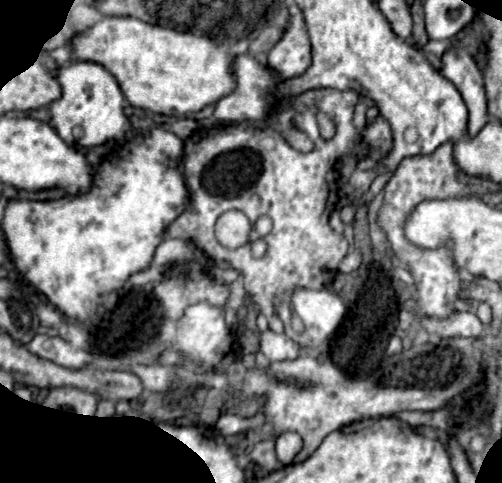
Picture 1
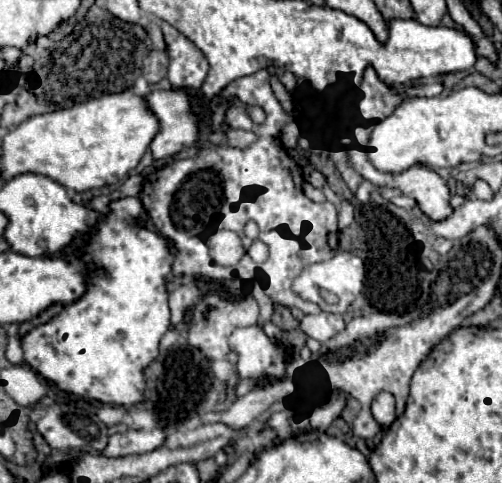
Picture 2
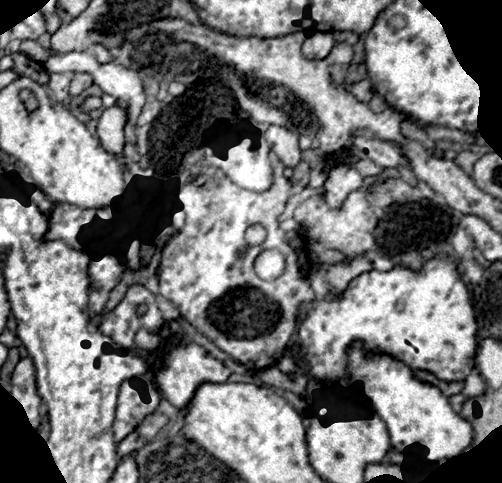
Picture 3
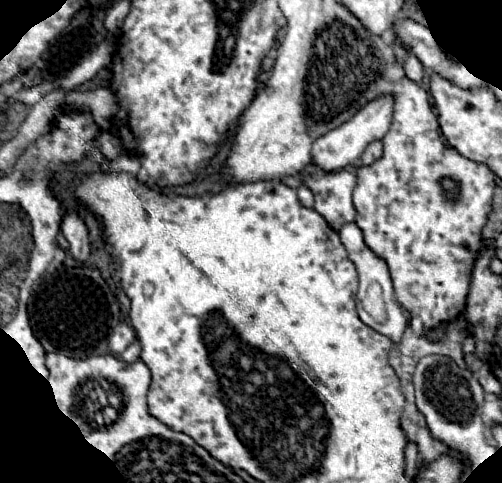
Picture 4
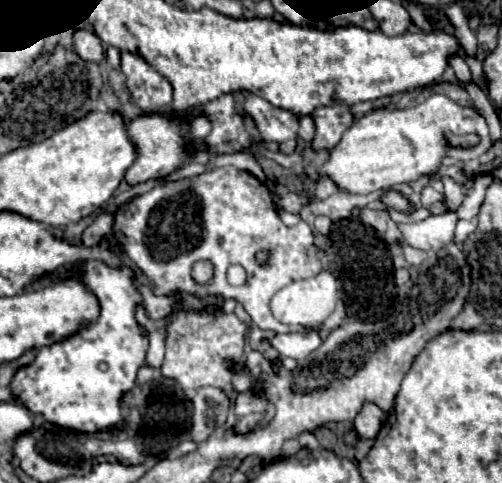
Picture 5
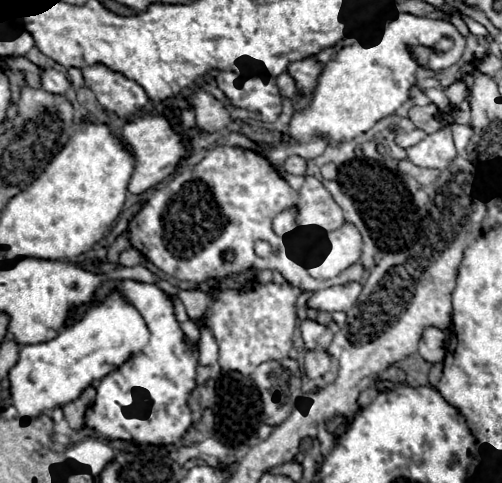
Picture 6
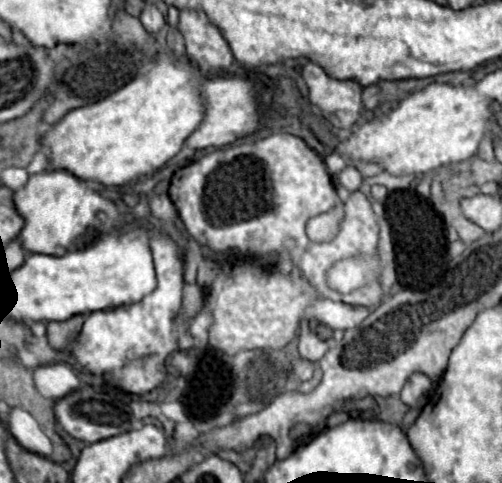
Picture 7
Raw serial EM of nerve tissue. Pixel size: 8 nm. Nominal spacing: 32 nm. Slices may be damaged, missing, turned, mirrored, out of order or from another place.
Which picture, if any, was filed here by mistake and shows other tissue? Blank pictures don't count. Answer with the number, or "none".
4

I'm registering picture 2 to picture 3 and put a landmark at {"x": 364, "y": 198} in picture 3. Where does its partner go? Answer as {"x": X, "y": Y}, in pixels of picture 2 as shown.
{"x": 229, "y": 363}

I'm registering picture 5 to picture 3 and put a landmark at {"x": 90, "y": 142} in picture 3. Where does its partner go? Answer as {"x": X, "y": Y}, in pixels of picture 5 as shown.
{"x": 397, "y": 176}

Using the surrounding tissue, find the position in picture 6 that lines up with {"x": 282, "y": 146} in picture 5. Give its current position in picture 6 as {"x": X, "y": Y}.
{"x": 266, "y": 112}

